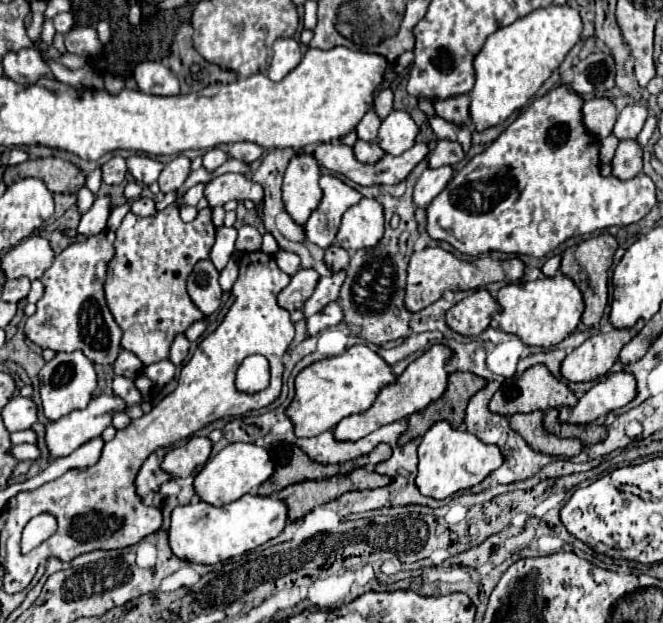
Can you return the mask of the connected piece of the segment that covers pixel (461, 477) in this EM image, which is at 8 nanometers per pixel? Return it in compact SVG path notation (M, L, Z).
M440 420L436 422L422 438L418 446L418 476L416 486L424 496L444 500L458 490L472 488L480 484L488 474L492 474L502 462L504 456L500 454L498 446L480 442L474 434L468 434L466 430L456 430L450 426L450 422Z

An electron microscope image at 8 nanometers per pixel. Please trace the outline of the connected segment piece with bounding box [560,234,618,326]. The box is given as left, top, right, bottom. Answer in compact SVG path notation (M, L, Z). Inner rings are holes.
M598 234L598 236L592 236L588 240L576 244L574 248L568 248L562 254L562 266L560 266L560 270L574 280L574 284L580 288L580 292L584 296L586 310L582 314L582 322L586 326L598 324L600 318L602 318L602 314L604 314L604 308L608 304L608 270L612 266L616 248L618 248L618 242L616 242L614 236L610 236L610 234ZM584 274L586 274L586 280L584 280Z

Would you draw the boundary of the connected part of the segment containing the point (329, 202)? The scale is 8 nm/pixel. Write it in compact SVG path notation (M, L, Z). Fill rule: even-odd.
M322 176L320 188L324 196L318 208L310 214L308 222L304 224L304 236L312 244L320 248L328 248L336 240L342 214L350 206L356 206L362 196L360 192L356 192L336 176Z

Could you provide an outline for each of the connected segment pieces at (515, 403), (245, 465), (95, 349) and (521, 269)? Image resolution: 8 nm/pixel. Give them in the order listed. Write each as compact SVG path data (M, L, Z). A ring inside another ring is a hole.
M536 364L528 368L524 374L516 374L508 378L502 388L492 396L490 410L502 416L512 416L516 412L534 412L534 410L548 410L548 408L562 408L562 406L576 406L578 398L568 388L564 380L554 378L544 364Z
M236 442L236 444L228 444L224 450L220 450L214 458L206 462L206 466L200 470L200 474L194 480L194 490L202 502L208 502L212 506L222 506L248 494L252 488L258 488L262 482L266 482L272 476L272 472L274 466L266 448L258 444Z
M106 230L70 244L58 254L40 278L46 292L36 302L36 314L26 318L26 336L40 348L54 352L82 350L94 364L114 364L122 346L122 330L112 318L104 298L108 264L114 258L114 232Z
M434 246L424 248L422 252L414 252L408 264L408 286L406 286L406 308L410 312L418 312L432 302L436 302L446 290L476 290L494 282L518 282L526 272L526 264L520 258L494 260L490 256L462 260L452 252Z

